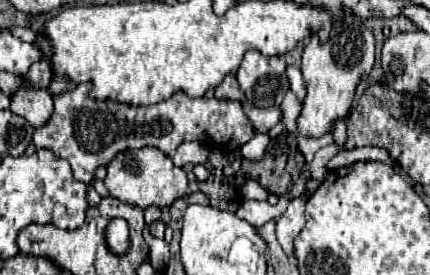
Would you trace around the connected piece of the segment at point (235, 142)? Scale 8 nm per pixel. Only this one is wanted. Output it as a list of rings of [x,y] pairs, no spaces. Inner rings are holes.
[[[79,83],[73,91],[65,91],[65,93],[59,93],[59,95],[53,95],[53,93],[51,93],[53,103],[55,103],[55,111],[53,111],[51,119],[49,119],[43,127],[37,127],[37,129],[33,131],[33,139],[31,139],[31,143],[35,145],[37,151],[39,151],[39,149],[49,149],[55,157],[69,161],[71,171],[73,171],[73,177],[75,177],[77,181],[81,181],[81,183],[91,183],[91,181],[93,181],[93,173],[95,173],[95,169],[97,169],[99,165],[107,165],[107,163],[115,157],[115,153],[119,153],[119,151],[123,151],[123,149],[139,149],[139,147],[145,147],[145,145],[155,145],[155,147],[159,147],[163,153],[167,153],[169,157],[173,157],[175,149],[177,149],[179,143],[185,139],[185,141],[201,141],[201,143],[219,145],[219,147],[225,147],[225,149],[231,151],[231,149],[235,149],[235,147],[243,147],[243,145],[255,135],[255,129],[253,129],[249,117],[245,115],[245,111],[241,109],[241,103],[239,103],[239,101],[225,101],[225,99],[215,99],[215,97],[213,97],[213,99],[205,99],[205,97],[201,97],[201,99],[193,99],[193,97],[185,95],[183,91],[177,91],[177,93],[173,93],[169,99],[165,99],[165,101],[161,101],[161,103],[155,103],[155,105],[149,105],[149,107],[133,107],[133,105],[125,105],[125,103],[117,103],[117,101],[97,101],[97,99],[89,99],[89,97],[87,97],[89,89],[91,89],[91,85],[87,85],[87,83]]]

